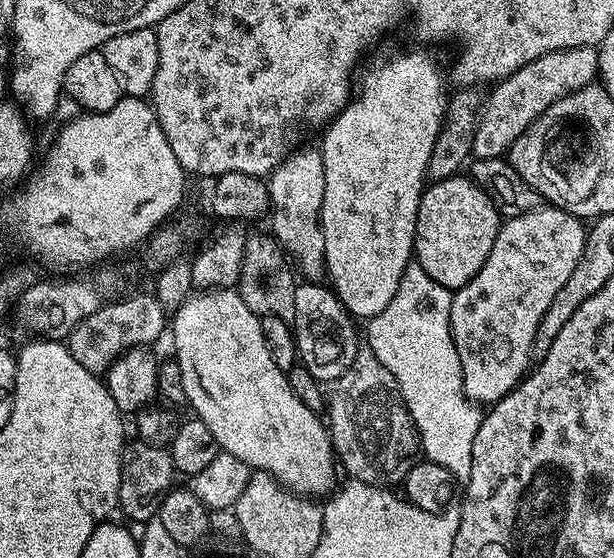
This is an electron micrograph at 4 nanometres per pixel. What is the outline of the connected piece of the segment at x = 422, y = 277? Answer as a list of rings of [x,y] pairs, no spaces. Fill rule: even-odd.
[[[409,263],[402,279],[398,283],[398,291],[390,303],[386,303],[386,311],[378,311],[367,322],[367,348],[372,349],[378,362],[396,377],[402,399],[410,411],[420,433],[420,447],[423,456],[433,465],[441,465],[453,475],[467,471],[472,462],[474,451],[474,435],[478,435],[478,427],[482,420],[482,409],[475,401],[464,394],[462,365],[458,359],[458,351],[454,347],[454,339],[450,331],[450,307],[453,290],[442,287],[442,283],[434,283],[426,271],[415,263]]]

